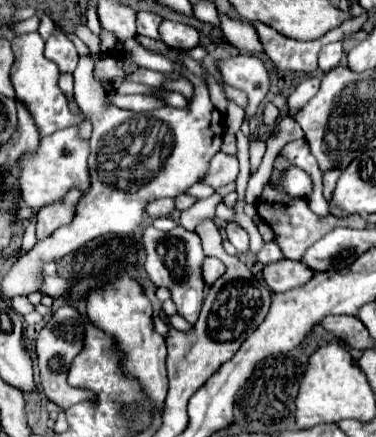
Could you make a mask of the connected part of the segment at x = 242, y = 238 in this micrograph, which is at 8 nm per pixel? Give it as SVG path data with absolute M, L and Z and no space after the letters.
M230 221L226 225L226 235L228 235L228 241L236 247L238 253L246 253L248 251L248 233L240 225Z

